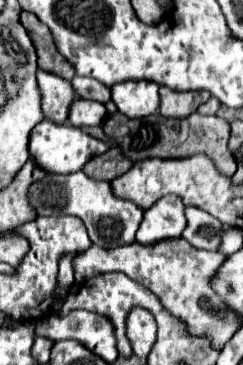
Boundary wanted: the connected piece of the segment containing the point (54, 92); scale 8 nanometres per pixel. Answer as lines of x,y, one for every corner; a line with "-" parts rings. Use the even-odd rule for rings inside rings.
42,69
38,71
36,77
38,77
40,91
42,91
44,115
56,123
64,123
68,119
72,101
78,97
72,83

